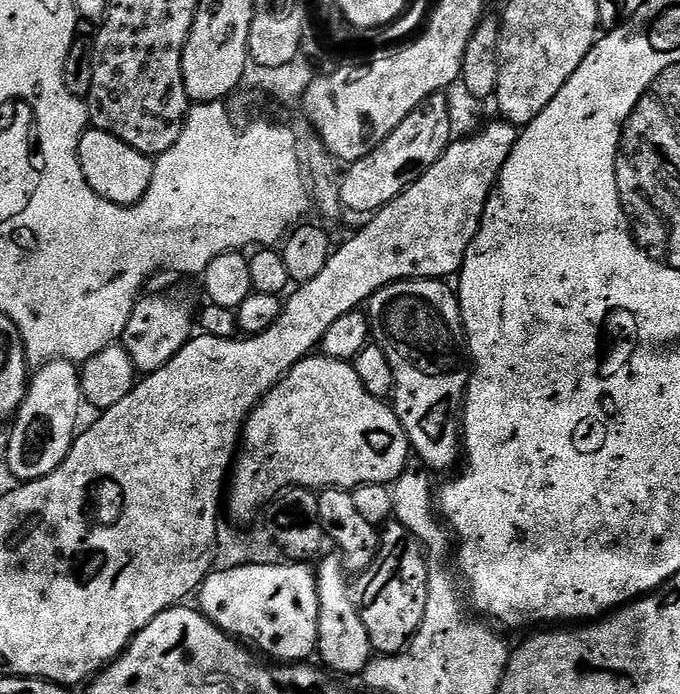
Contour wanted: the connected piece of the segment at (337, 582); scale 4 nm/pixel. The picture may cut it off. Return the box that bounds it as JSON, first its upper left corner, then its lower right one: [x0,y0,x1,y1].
[314,554,374,677]

